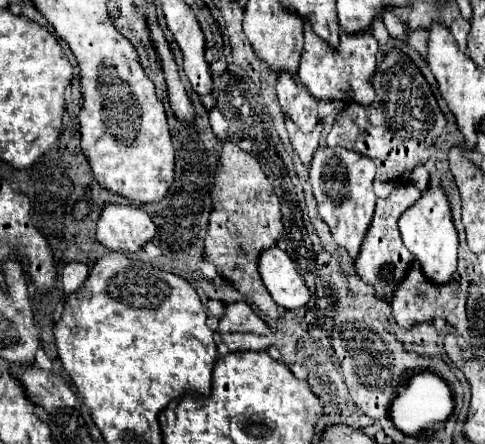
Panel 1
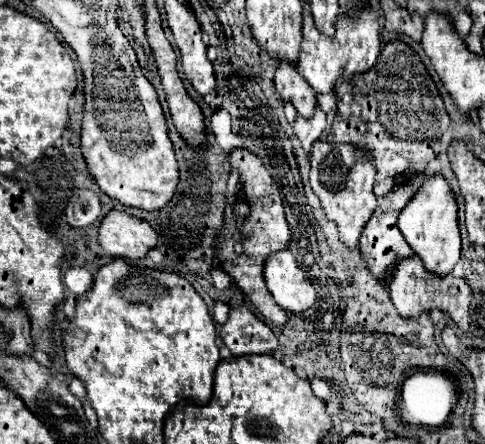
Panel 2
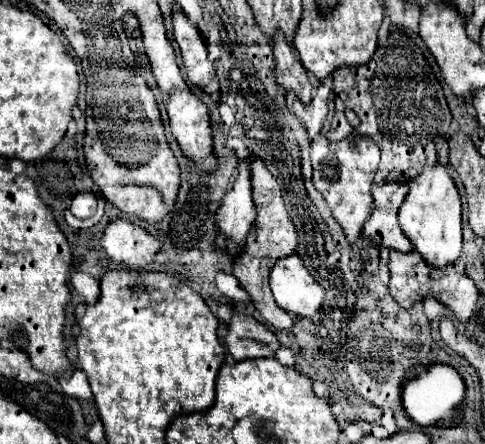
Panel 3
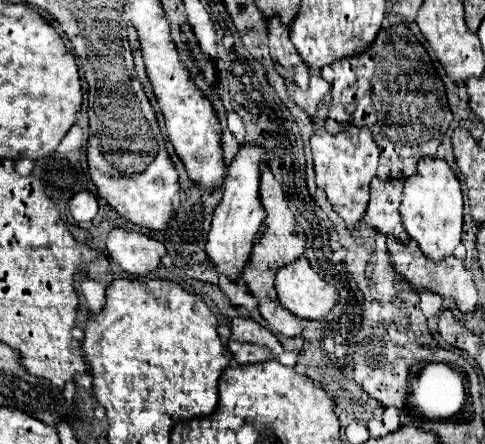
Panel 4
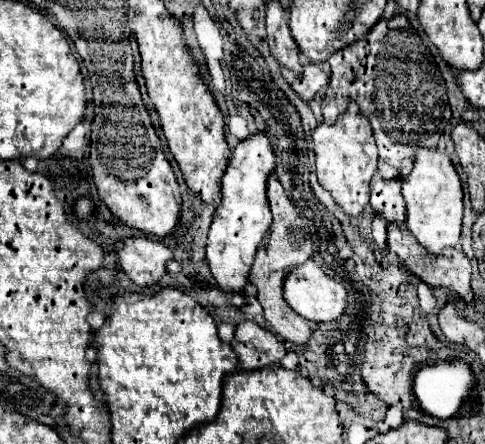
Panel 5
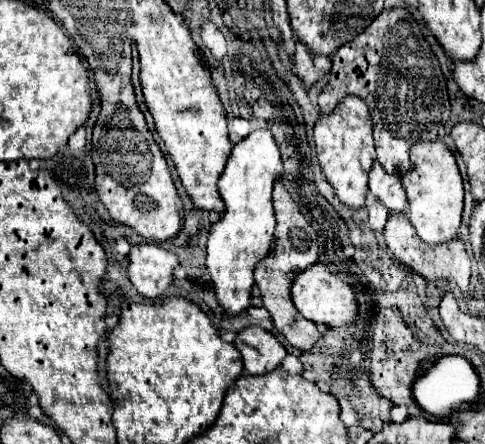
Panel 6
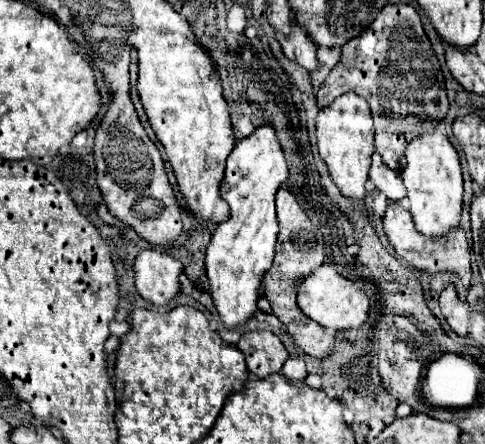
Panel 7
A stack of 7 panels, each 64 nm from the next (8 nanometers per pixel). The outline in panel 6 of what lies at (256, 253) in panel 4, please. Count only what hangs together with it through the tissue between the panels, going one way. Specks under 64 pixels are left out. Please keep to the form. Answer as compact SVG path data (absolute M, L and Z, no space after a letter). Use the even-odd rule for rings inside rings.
M276 180L274 184L274 212L276 212L276 242L274 248L270 252L270 256L266 260L262 260L256 266L256 284L262 292L262 300L264 300L264 308L270 312L270 316L276 322L276 330L298 350L310 352L316 342L320 342L324 336L318 332L318 326L312 324L310 320L306 320L304 316L300 316L300 312L296 312L296 306L292 304L292 296L290 296L290 286L296 274L304 272L304 268L312 266L318 262L318 252L320 252L320 242L316 236L316 230L310 226L310 222L302 216L298 204L292 200L292 196L288 194L288 190L284 188L284 184L280 180Z

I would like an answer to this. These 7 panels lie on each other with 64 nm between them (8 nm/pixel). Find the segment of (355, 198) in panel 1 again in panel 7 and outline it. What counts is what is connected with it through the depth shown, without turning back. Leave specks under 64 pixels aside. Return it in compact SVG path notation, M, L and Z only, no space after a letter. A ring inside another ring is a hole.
M352 92L338 96L328 108L322 108L316 118L316 138L318 152L322 160L328 164L330 176L334 184L340 188L344 196L364 198L366 180L370 170L370 156L374 152L374 126L368 102Z

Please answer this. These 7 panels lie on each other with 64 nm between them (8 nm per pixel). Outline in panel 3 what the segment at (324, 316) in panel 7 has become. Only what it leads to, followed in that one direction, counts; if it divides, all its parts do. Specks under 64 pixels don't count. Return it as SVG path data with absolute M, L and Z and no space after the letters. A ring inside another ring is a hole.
M298 254L282 258L270 272L270 288L274 300L292 316L314 318L324 304L324 288L304 266Z

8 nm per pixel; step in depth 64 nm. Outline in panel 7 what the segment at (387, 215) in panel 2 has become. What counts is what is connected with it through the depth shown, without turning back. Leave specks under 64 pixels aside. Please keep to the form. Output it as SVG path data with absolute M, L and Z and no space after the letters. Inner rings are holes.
M378 152L372 154L370 178L372 178L376 190L380 190L382 194L386 194L386 198L388 198L390 202L400 202L400 200L406 196L404 184L402 184L402 180L400 180L400 172L388 168Z

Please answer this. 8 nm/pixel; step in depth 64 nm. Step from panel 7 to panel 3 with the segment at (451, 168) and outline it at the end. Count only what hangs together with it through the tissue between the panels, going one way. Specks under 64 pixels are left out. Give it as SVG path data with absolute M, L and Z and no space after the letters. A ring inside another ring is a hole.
M436 162L428 168L424 168L420 172L420 176L416 176L408 182L408 196L404 198L404 204L398 210L398 220L400 220L400 228L406 234L406 238L424 256L424 260L428 264L432 264L434 268L446 268L446 264L456 262L456 258L460 256L460 250L462 250L462 202L460 202L460 194L454 184L454 178L450 176L450 172L446 170L444 164Z

